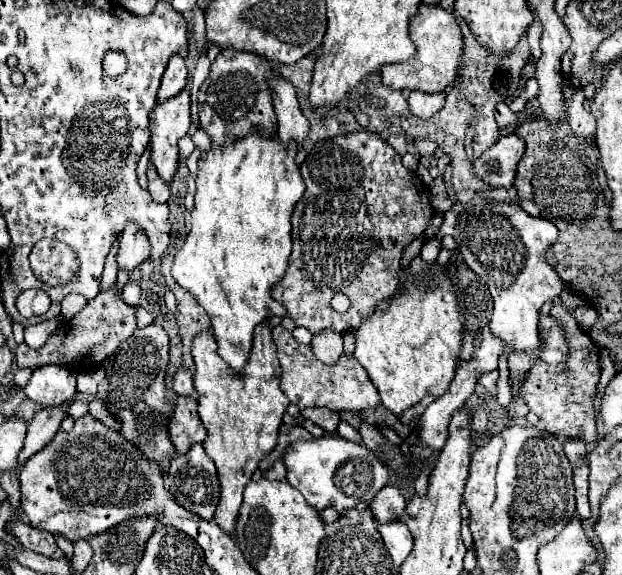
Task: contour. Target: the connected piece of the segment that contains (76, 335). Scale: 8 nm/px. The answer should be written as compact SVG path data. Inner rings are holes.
M112 287L106 293L98 293L96 299L88 301L86 307L80 311L76 321L64 321L62 327L54 331L54 335L40 347L40 349L30 349L26 343L20 343L16 347L16 365L36 369L40 365L50 365L50 363L60 363L60 365L100 365L106 357L110 357L118 345L132 335L136 329L136 317L134 309L126 305L118 295L116 287Z

